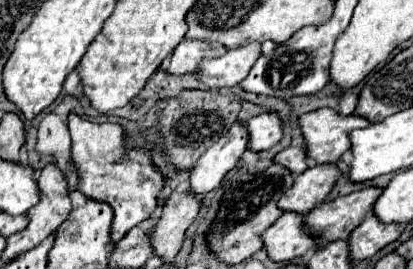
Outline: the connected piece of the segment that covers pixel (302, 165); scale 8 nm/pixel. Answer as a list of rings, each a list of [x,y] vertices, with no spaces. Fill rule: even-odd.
[[[298,144],[298,146],[290,146],[290,148],[282,150],[282,152],[274,158],[274,162],[282,164],[282,166],[288,166],[288,170],[290,170],[292,174],[300,174],[300,172],[304,172],[304,170],[308,168],[306,158],[308,158],[306,146],[304,146],[304,144]]]

